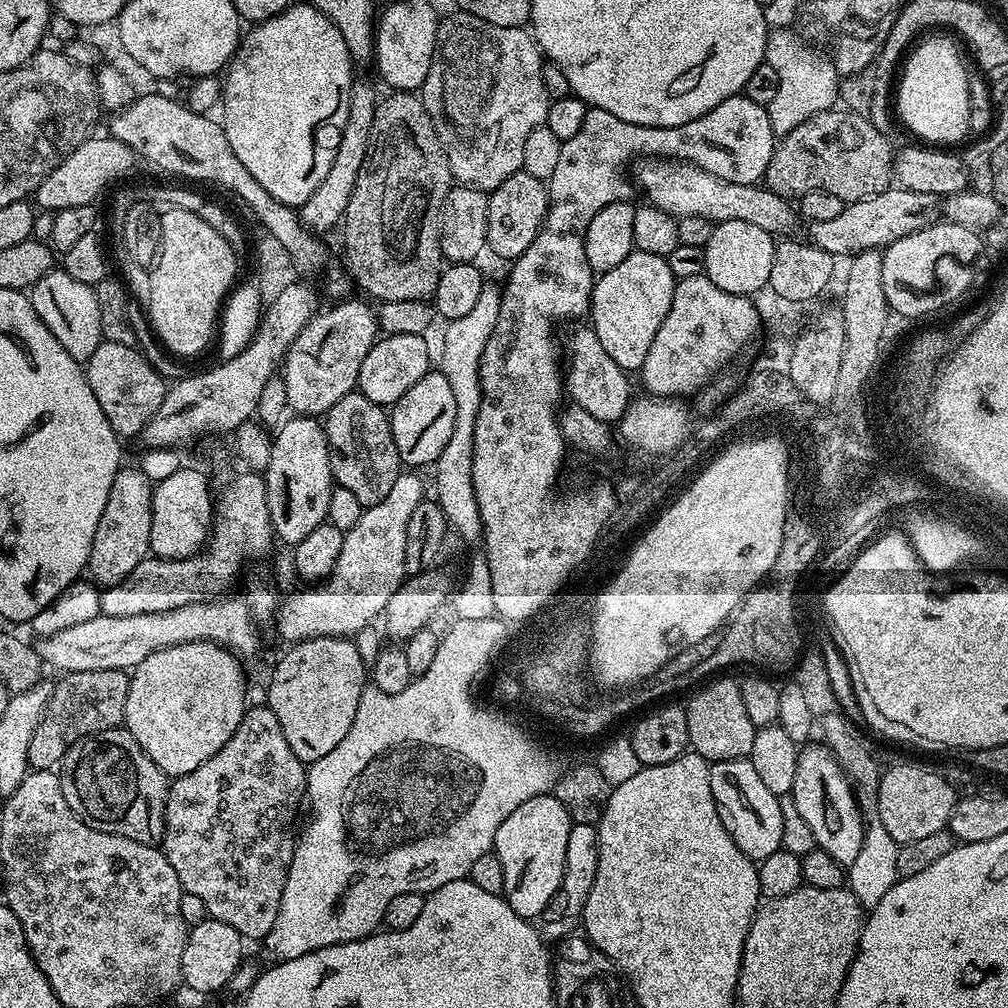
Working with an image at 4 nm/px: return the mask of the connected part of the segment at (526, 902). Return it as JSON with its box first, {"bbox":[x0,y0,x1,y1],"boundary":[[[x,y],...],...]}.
{"bbox":[494,794,572,918],"boundary":[[[549,794],[530,798],[530,802],[522,802],[522,806],[518,806],[518,810],[514,810],[514,814],[510,814],[510,818],[502,822],[502,826],[498,826],[494,851],[502,862],[503,897],[508,901],[510,910],[514,910],[514,914],[525,918],[543,917],[550,898],[554,898],[562,882],[566,862],[566,838],[570,838],[572,825],[571,818],[566,814],[566,806],[562,806],[562,802],[558,802],[554,794]]]}

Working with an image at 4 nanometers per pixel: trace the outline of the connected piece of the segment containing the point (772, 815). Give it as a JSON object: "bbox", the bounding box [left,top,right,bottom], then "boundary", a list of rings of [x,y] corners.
{"bbox":[710,760,782,862],"boundary":[[[718,760],[710,767],[710,794],[714,794],[714,802],[718,810],[718,818],[722,818],[722,826],[734,838],[734,846],[742,850],[752,861],[759,862],[770,858],[770,854],[781,851],[782,842],[782,810],[780,797],[770,794],[770,789],[760,780],[754,771],[751,760]]]}

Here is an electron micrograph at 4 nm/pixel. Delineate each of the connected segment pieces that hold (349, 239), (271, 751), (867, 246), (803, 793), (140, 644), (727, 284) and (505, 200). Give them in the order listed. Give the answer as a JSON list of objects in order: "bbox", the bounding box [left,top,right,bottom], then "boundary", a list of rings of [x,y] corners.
[{"bbox":[342,90,454,301],"boundary":[[[392,90],[387,94],[389,96],[385,100],[383,97],[377,103],[372,115],[366,158],[362,162],[362,170],[358,170],[358,182],[354,182],[354,194],[350,194],[350,206],[346,206],[342,221],[344,256],[348,259],[347,271],[353,281],[359,282],[364,271],[372,272],[372,288],[380,295],[381,301],[428,300],[435,293],[442,271],[440,225],[444,199],[454,187],[454,181],[423,100],[416,92]]]},{"bbox":[162,706,307,941],"boundary":[[[260,706],[245,711],[238,730],[234,730],[230,742],[214,758],[202,762],[198,770],[190,770],[190,774],[175,777],[168,785],[162,841],[164,857],[174,866],[181,889],[198,894],[211,919],[234,926],[249,941],[263,941],[274,926],[274,918],[278,918],[286,874],[298,843],[297,833],[292,833],[292,823],[300,800],[302,804],[305,799],[307,782],[306,766],[290,750],[278,718],[266,706]]]},{"bbox":[806,186,937,258],"boundary":[[[890,186],[882,194],[845,203],[842,214],[837,214],[835,218],[826,222],[808,224],[806,230],[807,239],[814,246],[837,258],[852,258],[857,254],[871,253],[871,248],[883,250],[888,245],[898,242],[898,238],[906,238],[906,234],[929,228],[931,224],[937,223],[937,220],[937,197],[899,186]]]},{"bbox":[790,742,864,865],"boundary":[[[812,742],[800,748],[798,770],[794,773],[794,786],[790,794],[802,818],[806,818],[810,830],[814,830],[817,848],[830,854],[838,865],[852,864],[854,858],[858,858],[858,850],[862,850],[864,817],[856,805],[856,795],[852,793],[848,775],[824,744]]]},{"bbox":[38,594,260,673],"boundary":[[[233,594],[223,598],[208,598],[199,604],[178,606],[174,610],[166,610],[158,614],[134,614],[131,618],[110,618],[109,616],[95,616],[90,622],[82,622],[78,626],[70,626],[66,630],[58,630],[58,634],[45,636],[39,641],[38,651],[40,659],[49,669],[57,668],[57,673],[81,672],[82,670],[135,670],[150,654],[163,648],[178,646],[179,644],[196,643],[199,640],[209,640],[214,644],[233,652],[238,658],[252,656],[260,648],[260,640],[256,637],[257,625],[252,615],[248,613],[247,603]]]},{"bbox":[704,220,776,297],"boundary":[[[721,220],[713,227],[710,242],[704,244],[706,266],[704,275],[718,286],[718,290],[726,290],[730,294],[755,297],[755,292],[765,291],[770,278],[770,266],[774,263],[776,240],[772,233],[753,226],[751,222],[737,220]]]},{"bbox":[487,170,548,262],"boundary":[[[523,170],[510,174],[510,178],[506,178],[506,182],[492,189],[488,196],[487,251],[501,256],[505,262],[518,259],[526,250],[526,246],[534,242],[547,213],[548,190],[545,181],[534,178]]]}]

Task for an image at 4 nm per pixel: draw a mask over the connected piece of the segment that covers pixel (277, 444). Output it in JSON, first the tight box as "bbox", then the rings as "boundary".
{"bbox":[262,415,334,546],"boundary":[[[293,415],[275,429],[271,437],[269,466],[262,473],[266,486],[266,502],[275,539],[287,546],[295,546],[328,518],[330,494],[334,487],[328,439],[324,425],[310,416]]]}

